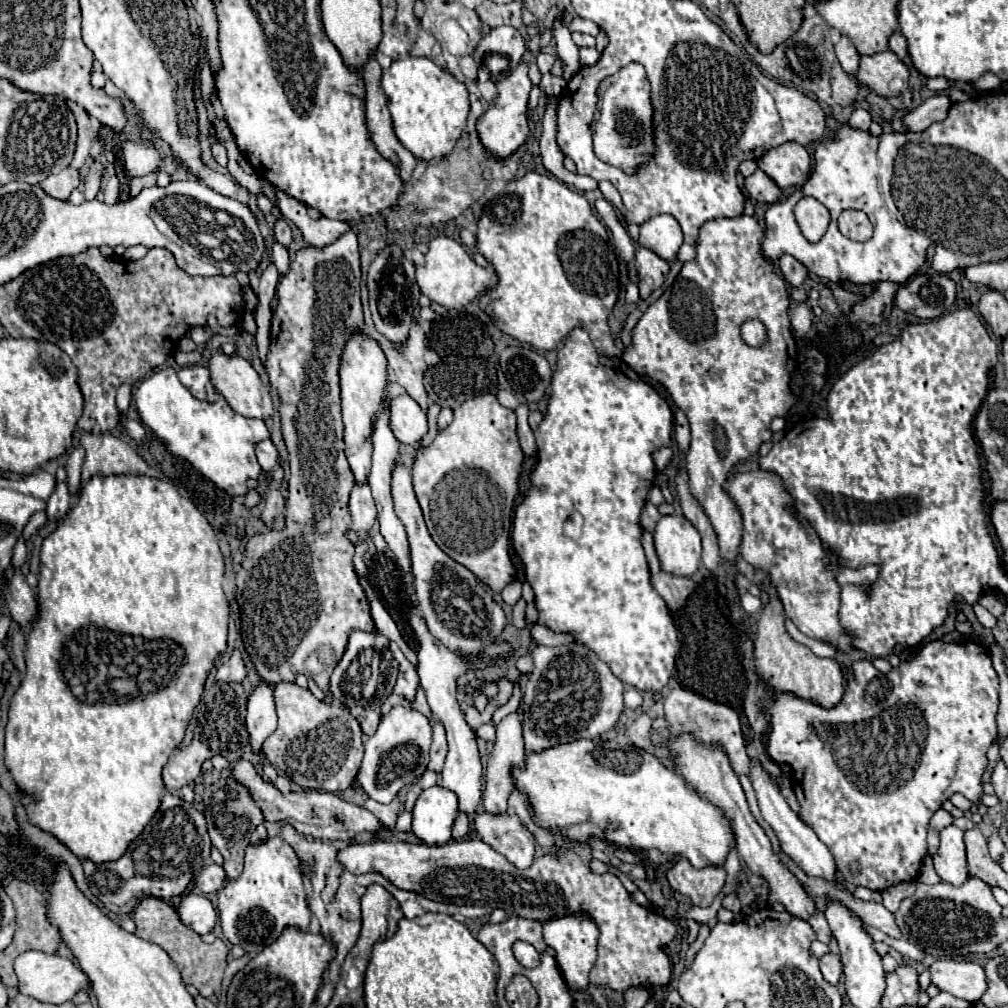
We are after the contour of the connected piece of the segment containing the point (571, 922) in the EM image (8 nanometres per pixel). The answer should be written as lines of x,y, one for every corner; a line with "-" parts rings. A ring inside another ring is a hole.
581,913
577,915
567,915
561,919
549,919
543,923
543,939
549,947
557,951
557,963
561,967
561,973
567,981
567,985
573,991
587,991
589,989
589,971
597,959
597,937
599,929
597,925
583,917

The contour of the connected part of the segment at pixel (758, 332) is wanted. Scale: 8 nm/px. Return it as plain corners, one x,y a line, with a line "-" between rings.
747,321
747,323
743,325
743,329
741,329
741,335
743,335
745,343
755,345
755,347
761,345
761,343
765,341
765,337
767,337
765,327
763,327
759,321

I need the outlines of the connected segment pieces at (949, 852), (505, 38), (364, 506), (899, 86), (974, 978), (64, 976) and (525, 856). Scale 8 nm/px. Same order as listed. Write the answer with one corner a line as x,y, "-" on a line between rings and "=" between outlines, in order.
949,825
941,831
941,847
937,855
933,857
937,875
955,887
965,883
971,875
967,869
965,859
965,843
963,843
963,831
955,825
=
503,25
503,27
495,27
491,29
491,33
477,45
473,57
479,65
479,83
481,81
487,81
487,77
495,77
493,71
489,69
489,61
495,57
495,55
501,55
505,61
507,61
507,69
505,71
499,71
503,73
503,77
507,75
507,71
513,71
521,57
523,57
523,51
525,51
525,43
523,43
523,37
521,33
511,27
511,25
=
355,485
351,491
351,501
349,501
349,509
351,509
351,531
355,531
357,535
357,543
355,543
355,555
353,555
353,563
355,569
361,577
367,577
367,565
363,561
365,553
367,553
367,543
371,541
369,531
375,525
377,519
377,509
375,509
375,499
371,495
369,485
=
893,51
861,57
861,67
855,79
883,97
901,95
909,85
909,67
893,55
=
939,959
929,967
929,971
931,981
941,991
947,991
969,1003
975,1003
987,991
985,969
979,963
=
25,951
15,961
15,973
19,977
19,991
23,995
31,995
39,1001
47,1003
65,1003
75,997
79,991
89,991
89,979
79,969
75,959
61,957
57,953
43,953
43,951
=
483,811
475,815
473,829
483,843
505,855
507,861
515,867
531,867
535,859
535,839
517,815
489,815

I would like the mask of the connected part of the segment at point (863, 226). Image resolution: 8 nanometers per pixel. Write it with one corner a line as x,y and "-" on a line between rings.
847,209
839,215
839,231
853,241
867,241
873,235
873,225
863,211

